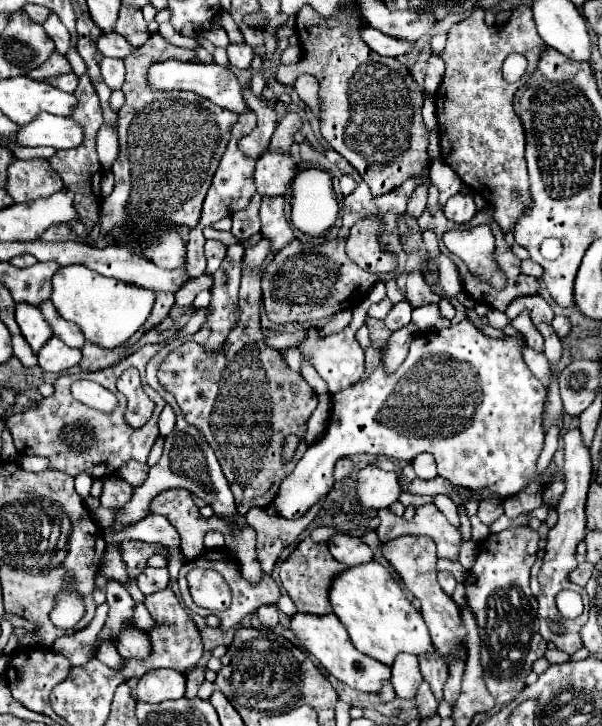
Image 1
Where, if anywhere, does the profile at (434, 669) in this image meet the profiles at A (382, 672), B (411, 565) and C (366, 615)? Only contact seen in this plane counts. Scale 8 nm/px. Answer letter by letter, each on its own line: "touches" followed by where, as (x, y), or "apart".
A: apart
B: touches (442, 658)
C: touches (427, 656)

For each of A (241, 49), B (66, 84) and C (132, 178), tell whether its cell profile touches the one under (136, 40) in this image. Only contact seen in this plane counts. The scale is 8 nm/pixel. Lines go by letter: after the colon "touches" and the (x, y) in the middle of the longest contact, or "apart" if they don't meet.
A: apart
B: apart
C: touches (144, 43)

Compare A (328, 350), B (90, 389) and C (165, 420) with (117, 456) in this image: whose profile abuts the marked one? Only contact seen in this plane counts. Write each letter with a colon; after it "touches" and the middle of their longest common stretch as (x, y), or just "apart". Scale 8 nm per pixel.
A: apart
B: touches (87, 404)
C: touches (157, 420)

